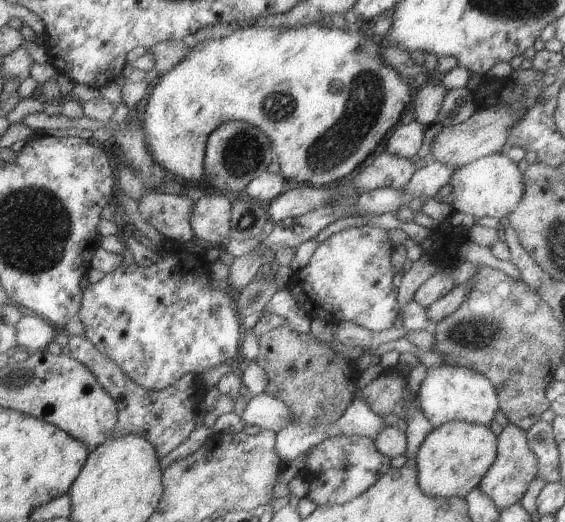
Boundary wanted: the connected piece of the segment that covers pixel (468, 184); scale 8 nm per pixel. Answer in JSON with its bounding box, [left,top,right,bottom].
[442,151,526,221]

